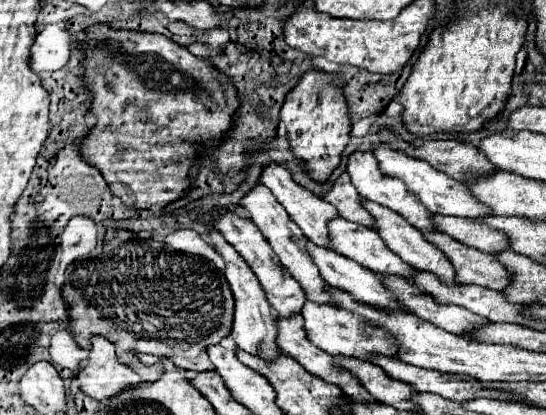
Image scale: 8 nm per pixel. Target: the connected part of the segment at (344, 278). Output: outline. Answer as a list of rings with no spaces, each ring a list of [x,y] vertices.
[[[306,241],[306,251],[308,251],[308,255],[312,257],[314,265],[318,267],[322,279],[324,279],[328,285],[338,287],[338,289],[350,293],[354,299],[358,299],[358,301],[362,301],[362,303],[366,303],[366,305],[380,307],[380,309],[398,309],[398,301],[396,301],[394,293],[390,293],[390,291],[386,291],[386,289],[382,287],[382,281],[380,281],[380,277],[378,277],[374,271],[370,271],[370,269],[366,269],[366,267],[354,263],[352,259],[346,259],[344,255],[338,255],[336,251],[330,251],[330,249],[326,249],[326,247],[318,247],[318,245],[312,243],[312,241]]]

